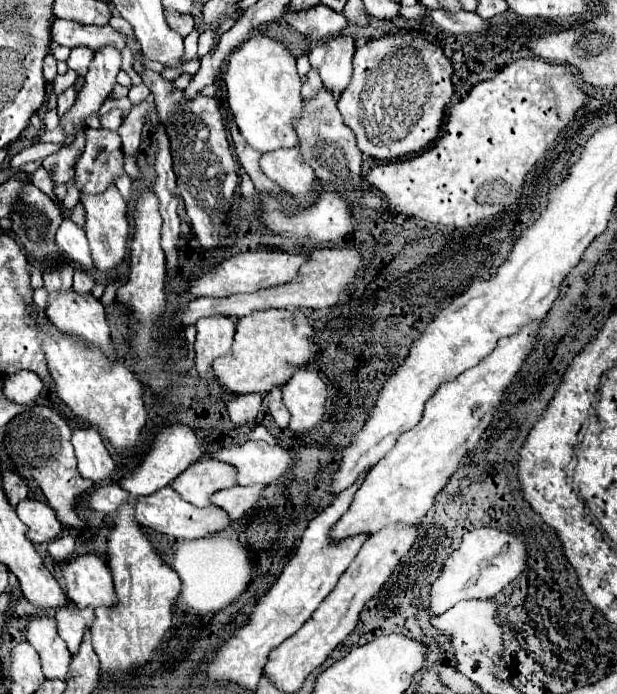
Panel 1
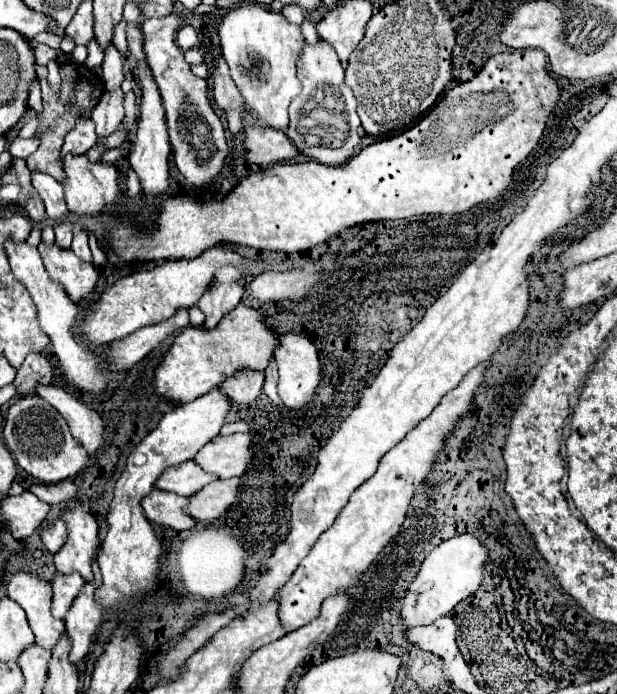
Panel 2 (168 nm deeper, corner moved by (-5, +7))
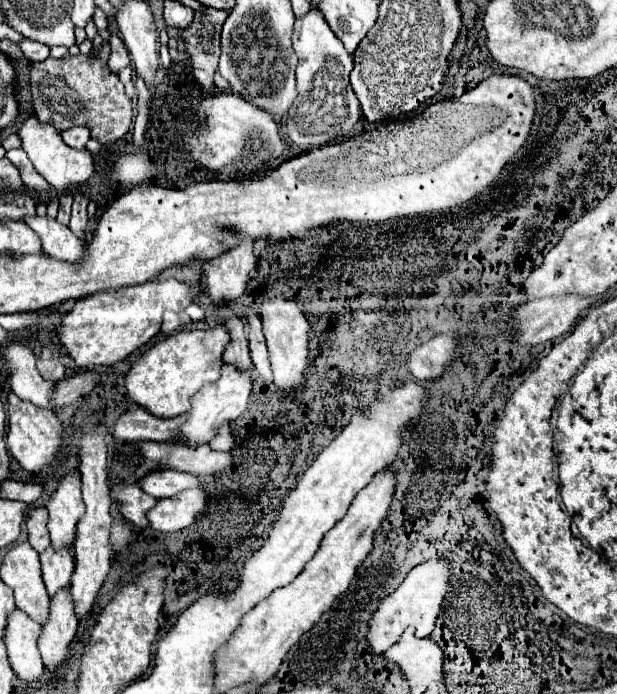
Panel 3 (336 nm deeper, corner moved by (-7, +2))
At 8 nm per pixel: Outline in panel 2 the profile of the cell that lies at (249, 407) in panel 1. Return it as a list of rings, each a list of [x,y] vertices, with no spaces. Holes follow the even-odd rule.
[[[241,371],[235,377],[229,377],[221,387],[233,403],[249,405],[261,395],[261,387],[265,383],[265,375],[257,371]]]

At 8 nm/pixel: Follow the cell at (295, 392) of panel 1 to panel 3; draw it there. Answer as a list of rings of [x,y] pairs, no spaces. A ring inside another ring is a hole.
[[[265,298],[259,310],[259,318],[263,324],[263,336],[269,348],[269,362],[275,376],[275,386],[279,390],[295,390],[303,382],[303,372],[307,368],[307,332],[309,322],[301,308],[287,298]]]

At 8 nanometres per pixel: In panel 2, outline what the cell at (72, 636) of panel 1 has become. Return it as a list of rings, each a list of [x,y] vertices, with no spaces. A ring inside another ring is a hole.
[[[77,573],[71,575],[57,575],[51,583],[53,587],[53,615],[57,619],[65,619],[67,611],[71,609],[71,603],[75,601],[75,595],[79,595],[83,587],[83,577]]]

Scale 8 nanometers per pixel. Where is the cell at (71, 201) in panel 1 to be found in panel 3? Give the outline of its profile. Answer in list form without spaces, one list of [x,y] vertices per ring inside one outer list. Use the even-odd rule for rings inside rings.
[[[111,34],[109,44],[111,44],[109,66],[111,66],[111,70],[113,70],[113,72],[119,72],[121,68],[125,68],[125,66],[129,66],[129,64],[131,64],[131,62],[129,62],[129,50],[125,48],[123,40],[121,40],[117,34]]]

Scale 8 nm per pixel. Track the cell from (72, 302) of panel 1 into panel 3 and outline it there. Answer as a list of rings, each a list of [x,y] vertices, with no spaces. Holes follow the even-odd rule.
[[[37,214],[25,216],[23,220],[27,222],[29,228],[37,232],[43,244],[43,252],[47,252],[49,256],[57,260],[65,260],[65,262],[77,262],[81,258],[83,244],[81,240],[77,240],[77,236],[73,236],[69,226],[59,224],[55,218],[47,214],[45,216],[37,216]]]

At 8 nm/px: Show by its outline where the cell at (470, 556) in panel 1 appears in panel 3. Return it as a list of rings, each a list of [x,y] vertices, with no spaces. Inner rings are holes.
[[[429,560],[429,562],[415,566],[407,574],[403,584],[389,596],[385,596],[379,608],[373,612],[369,620],[369,630],[365,636],[365,642],[371,654],[377,656],[385,652],[389,646],[397,644],[397,640],[407,628],[411,628],[417,638],[427,638],[433,632],[435,620],[443,610],[443,598],[449,592],[449,582],[447,582],[449,578],[451,578],[451,564],[445,560]]]

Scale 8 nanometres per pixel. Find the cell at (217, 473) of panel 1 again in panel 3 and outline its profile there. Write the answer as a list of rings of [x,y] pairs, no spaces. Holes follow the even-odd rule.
[[[153,470],[151,474],[139,478],[141,480],[141,490],[153,498],[169,498],[175,496],[181,490],[197,488],[201,482],[197,476],[179,472],[179,470]]]

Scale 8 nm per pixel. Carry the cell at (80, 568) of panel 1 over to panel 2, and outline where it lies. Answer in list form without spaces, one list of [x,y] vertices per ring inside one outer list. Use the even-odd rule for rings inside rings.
[[[71,501],[63,519],[69,529],[67,543],[55,555],[55,565],[59,573],[77,571],[83,575],[87,583],[95,579],[93,575],[93,559],[99,557],[101,541],[99,541],[99,525],[91,513],[87,513],[79,501]]]

